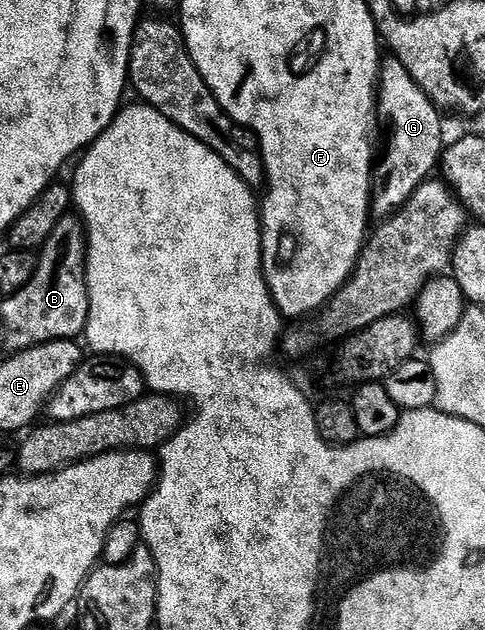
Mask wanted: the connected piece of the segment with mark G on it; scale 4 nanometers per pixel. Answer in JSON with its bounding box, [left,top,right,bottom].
[371,55,445,218]

